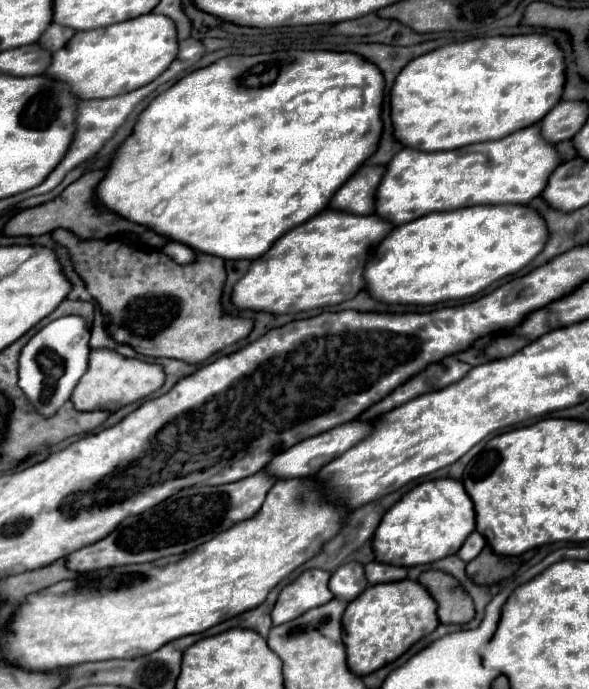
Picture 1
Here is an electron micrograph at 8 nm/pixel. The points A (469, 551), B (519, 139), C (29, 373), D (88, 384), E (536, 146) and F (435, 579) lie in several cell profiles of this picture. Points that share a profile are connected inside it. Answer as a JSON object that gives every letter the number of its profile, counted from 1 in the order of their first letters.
{"A":1,"B":2,"C":3,"D":4,"E":2,"F":5}

